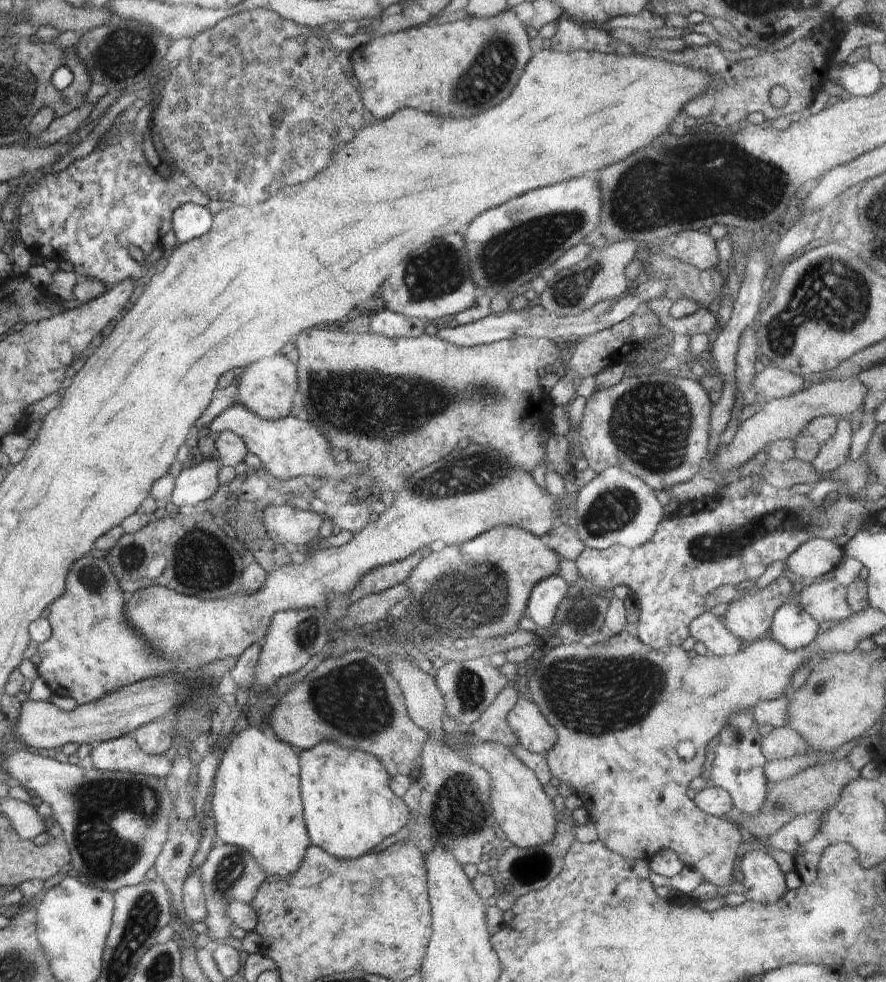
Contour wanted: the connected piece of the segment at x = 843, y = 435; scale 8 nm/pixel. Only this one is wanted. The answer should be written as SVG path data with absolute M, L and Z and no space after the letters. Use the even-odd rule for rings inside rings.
M843 418L837 419L834 436L821 445L812 466L818 474L827 477L832 470L836 470L840 464L848 459L852 442L852 425Z

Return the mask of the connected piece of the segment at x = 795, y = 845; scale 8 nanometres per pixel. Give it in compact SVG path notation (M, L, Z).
M806 812L802 816L796 816L776 834L769 836L767 842L771 849L778 848L794 854L800 846L810 842L817 835L822 816L821 812Z

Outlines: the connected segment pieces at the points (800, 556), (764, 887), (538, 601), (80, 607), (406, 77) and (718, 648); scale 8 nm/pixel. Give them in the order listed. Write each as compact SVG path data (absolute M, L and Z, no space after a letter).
M811 538L801 544L786 560L787 577L791 580L820 580L845 558L843 547L831 540Z
M761 849L743 850L738 864L746 900L768 904L782 898L787 890L785 874L770 854Z
M558 573L540 580L530 594L526 616L541 629L552 627L556 610L567 595L569 585Z
M84 555L80 562L72 565L68 573L67 592L64 598L57 598L49 606L48 624L51 626L51 635L46 642L38 645L40 663L37 669L51 694L70 697L79 705L99 701L107 694L116 693L116 690L130 686L134 682L160 676L160 674L172 674L175 672L176 660L174 658L158 658L152 645L132 628L131 622L126 620L126 595L118 576L111 569L106 557L96 558L92 555Z
M512 9L492 18L459 14L451 22L429 26L420 24L398 34L372 36L365 45L350 52L354 81L366 110L378 118L388 118L404 106L446 116L474 116L500 104L516 86L524 64L530 60L530 39L526 26Z
M711 610L692 622L689 634L696 642L702 642L709 654L716 656L734 656L744 645Z

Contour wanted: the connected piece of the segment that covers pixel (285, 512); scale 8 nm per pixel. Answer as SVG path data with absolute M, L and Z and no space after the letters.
M284 503L263 508L263 518L269 537L284 547L299 545L319 538L318 529L329 515L320 516Z

